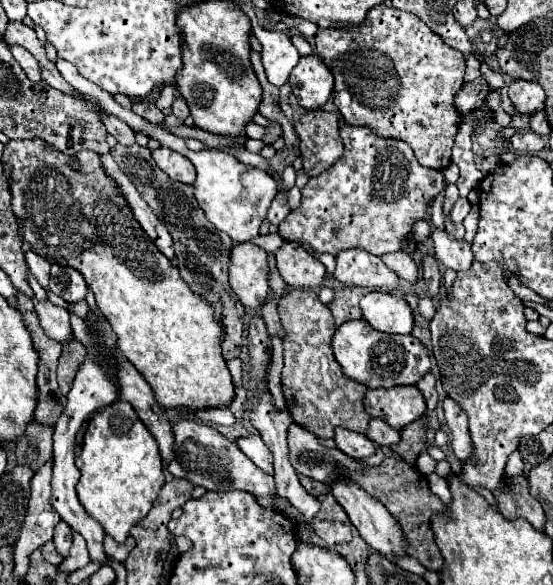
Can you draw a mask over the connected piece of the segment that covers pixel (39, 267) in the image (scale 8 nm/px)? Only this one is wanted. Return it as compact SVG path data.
M28 251L26 253L26 261L28 261L28 267L30 267L32 275L48 291L48 283L50 283L50 263L46 259L42 259L40 255L36 255L34 251Z

